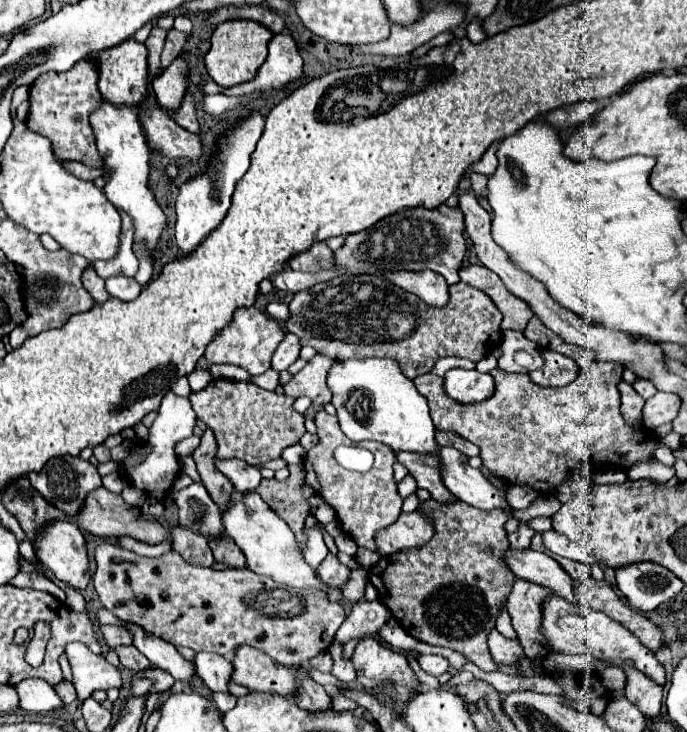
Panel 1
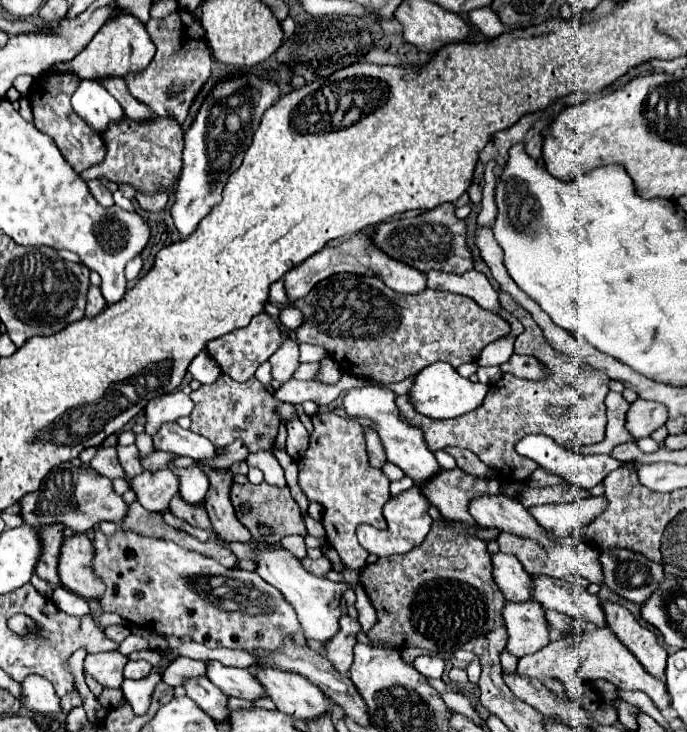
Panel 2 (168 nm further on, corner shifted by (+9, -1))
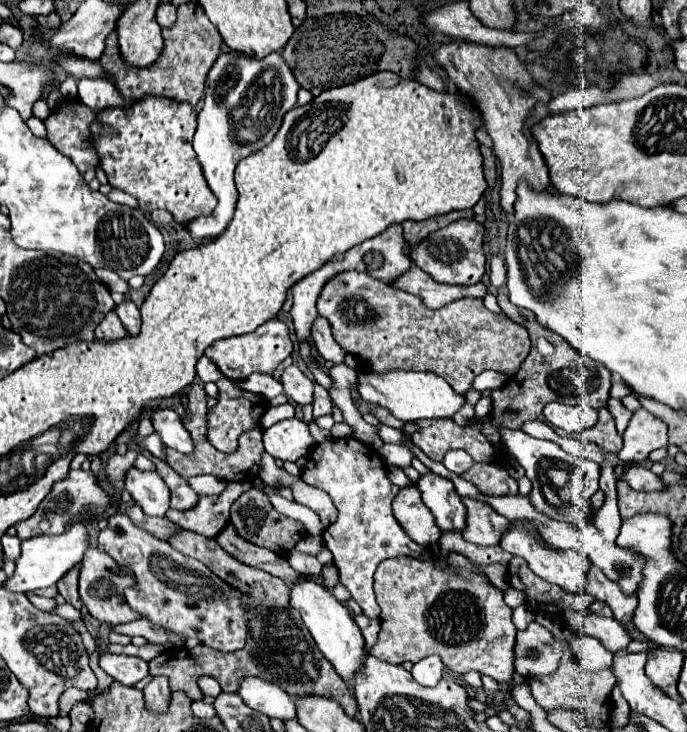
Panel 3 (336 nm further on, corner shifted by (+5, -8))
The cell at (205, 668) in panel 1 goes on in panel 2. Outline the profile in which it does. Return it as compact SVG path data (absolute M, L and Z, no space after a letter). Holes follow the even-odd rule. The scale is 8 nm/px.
M217 660L207 662L207 678L227 696L237 696L245 700L255 700L259 696L265 696L261 684L255 680L255 676L245 668L227 668Z

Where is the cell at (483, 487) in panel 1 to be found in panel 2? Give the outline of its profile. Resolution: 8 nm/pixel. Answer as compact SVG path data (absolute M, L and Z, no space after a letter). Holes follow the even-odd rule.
M475 496L475 500L469 502L469 514L483 528L497 528L517 536L533 538L545 550L557 544L545 534L537 520L525 512L525 506L519 500L509 500L509 496Z

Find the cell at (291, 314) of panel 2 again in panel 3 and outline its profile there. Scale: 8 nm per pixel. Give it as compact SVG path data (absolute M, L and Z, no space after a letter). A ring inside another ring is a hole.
M317 317L315 323L313 323L313 341L315 341L315 347L319 351L319 355L325 359L325 361L333 361L333 363L343 363L345 361L345 351L341 351L341 347L335 343L333 335L331 335L331 325L327 319L323 317Z

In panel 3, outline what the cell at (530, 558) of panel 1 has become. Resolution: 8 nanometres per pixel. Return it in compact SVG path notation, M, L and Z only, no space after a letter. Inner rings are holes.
M587 611L585 615L567 613L567 623L571 623L577 631L599 639L605 645L605 649L609 649L611 653L627 651L627 645L631 643L629 633L615 619L605 619Z

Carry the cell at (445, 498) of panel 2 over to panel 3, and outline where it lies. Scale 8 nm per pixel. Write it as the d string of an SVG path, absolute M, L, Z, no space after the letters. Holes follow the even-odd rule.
M463 499L467 507L467 527L463 531L463 539L481 547L489 545L499 545L501 535L513 525L509 519L493 511L487 503L473 501L473 499Z

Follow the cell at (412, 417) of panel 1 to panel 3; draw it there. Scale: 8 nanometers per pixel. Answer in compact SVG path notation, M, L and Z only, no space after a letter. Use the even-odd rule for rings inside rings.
M429 473L419 477L417 487L423 495L423 503L433 513L439 529L445 531L463 531L465 529L465 505L461 503L451 481Z

